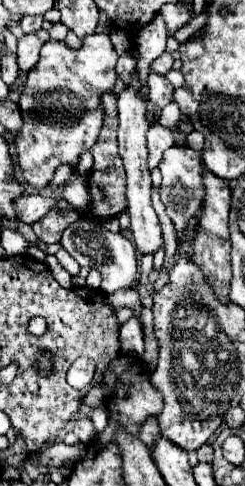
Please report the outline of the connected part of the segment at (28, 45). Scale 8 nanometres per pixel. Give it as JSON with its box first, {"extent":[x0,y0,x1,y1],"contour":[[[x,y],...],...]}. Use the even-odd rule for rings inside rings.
{"extent":[18,29,50,71],"contour":[[[44,29],[20,37],[20,41],[18,41],[18,67],[20,67],[20,71],[30,71],[38,63],[38,53],[48,39],[50,39],[50,35]]]}

